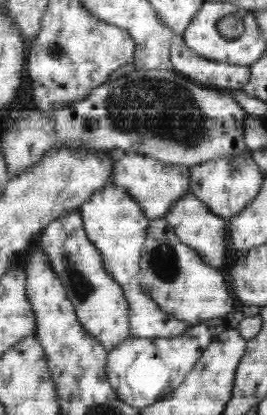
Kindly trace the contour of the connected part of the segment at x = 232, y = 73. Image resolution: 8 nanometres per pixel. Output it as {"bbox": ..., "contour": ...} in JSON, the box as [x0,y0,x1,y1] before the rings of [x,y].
{"bbox":[170,33,251,92],"contour":[[[182,33],[174,35],[170,60],[174,71],[206,87],[229,92],[242,89],[250,82],[251,69],[248,66],[200,57],[184,43]]]}

